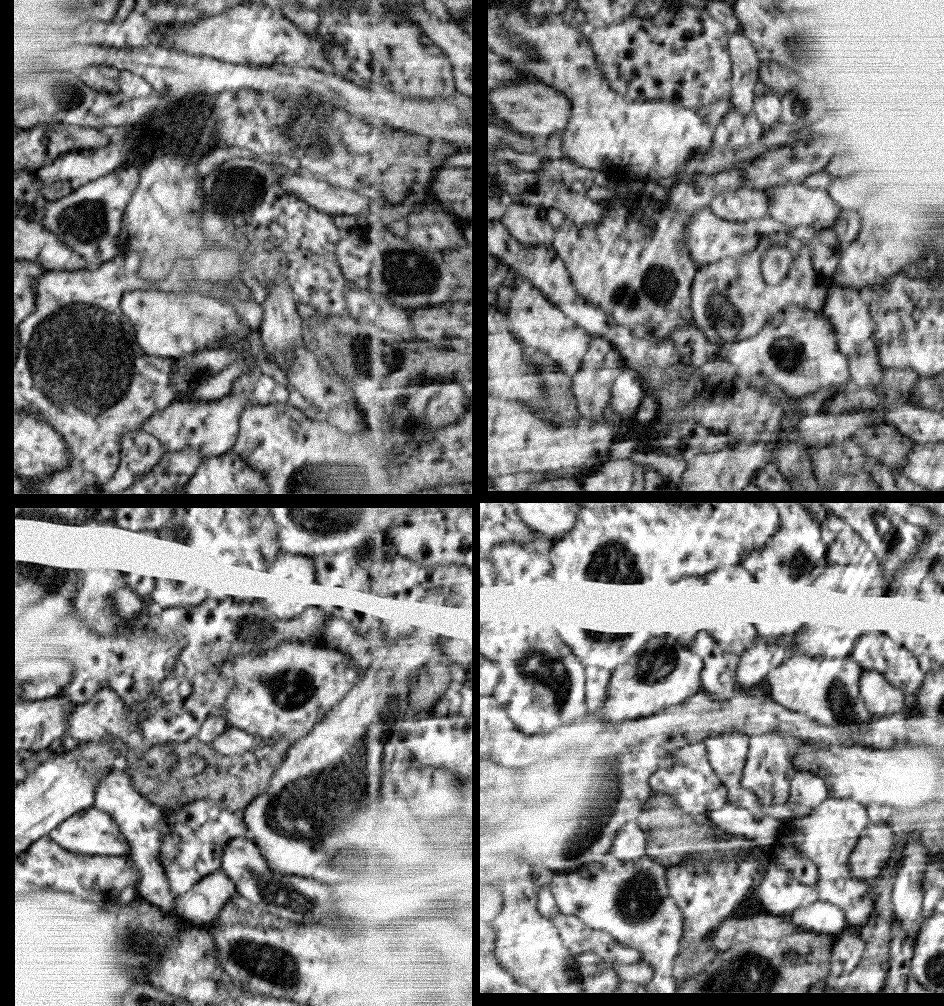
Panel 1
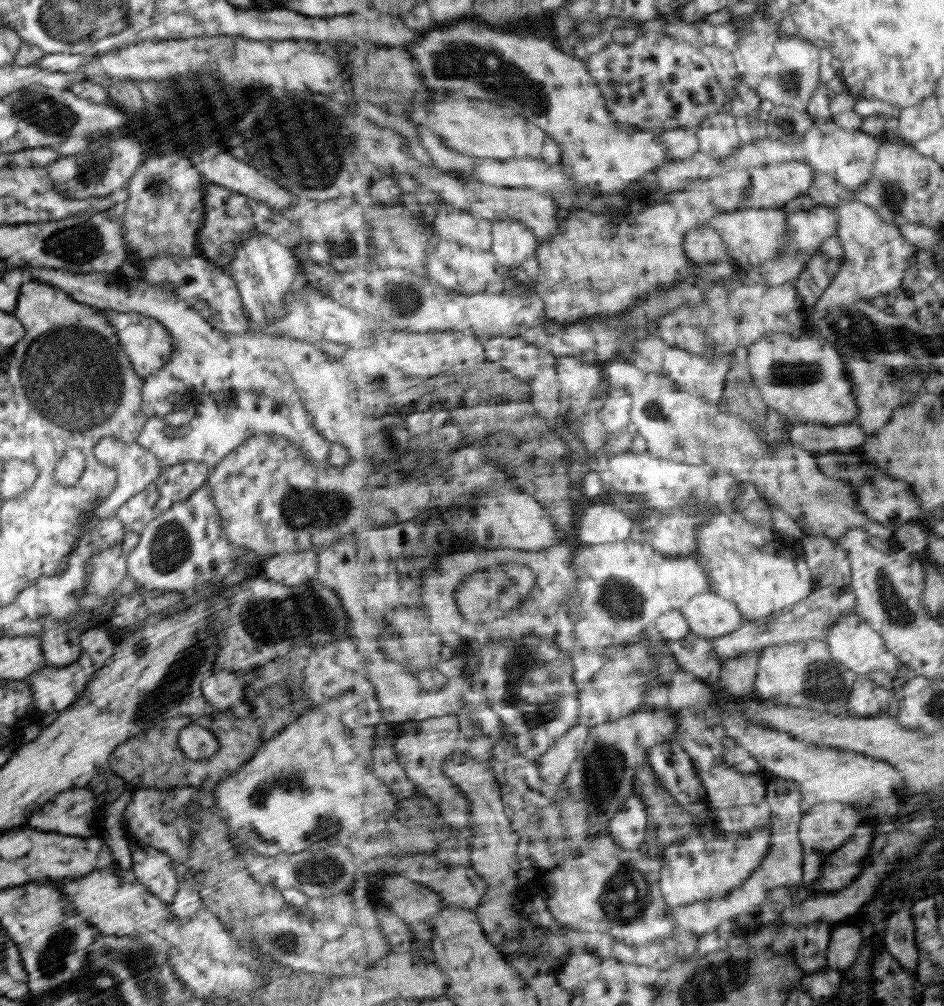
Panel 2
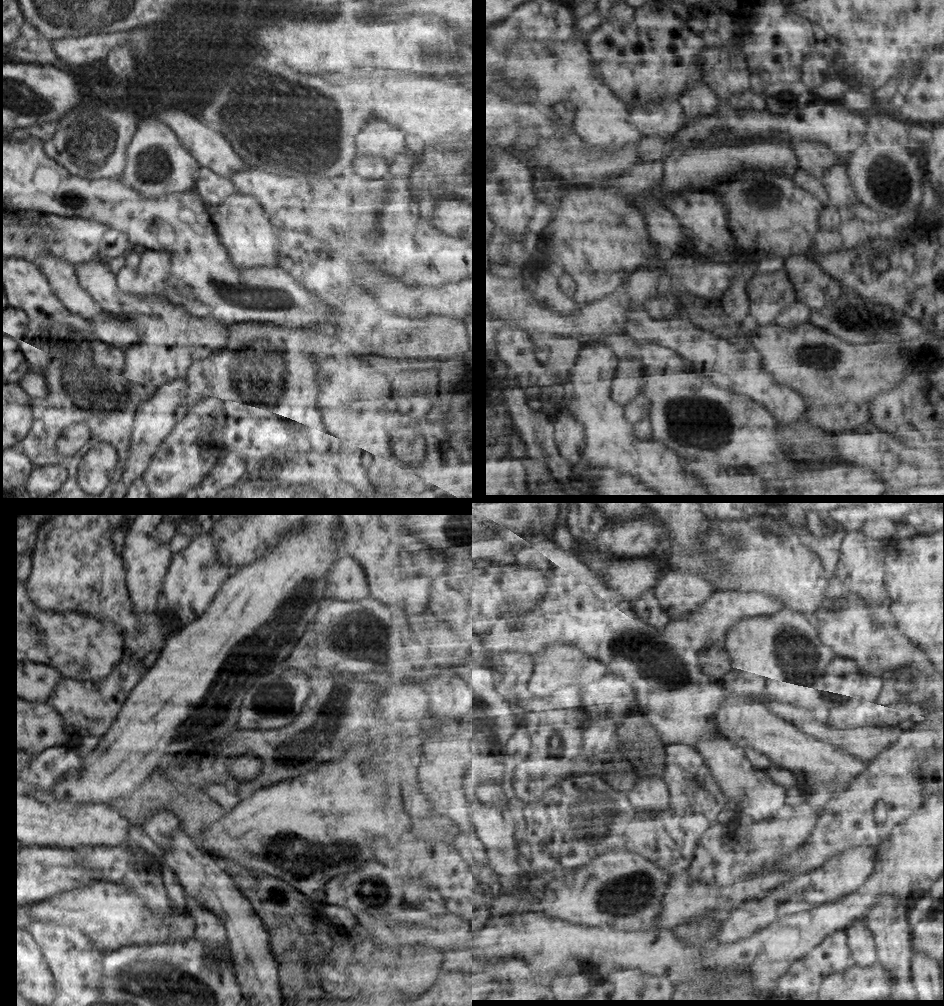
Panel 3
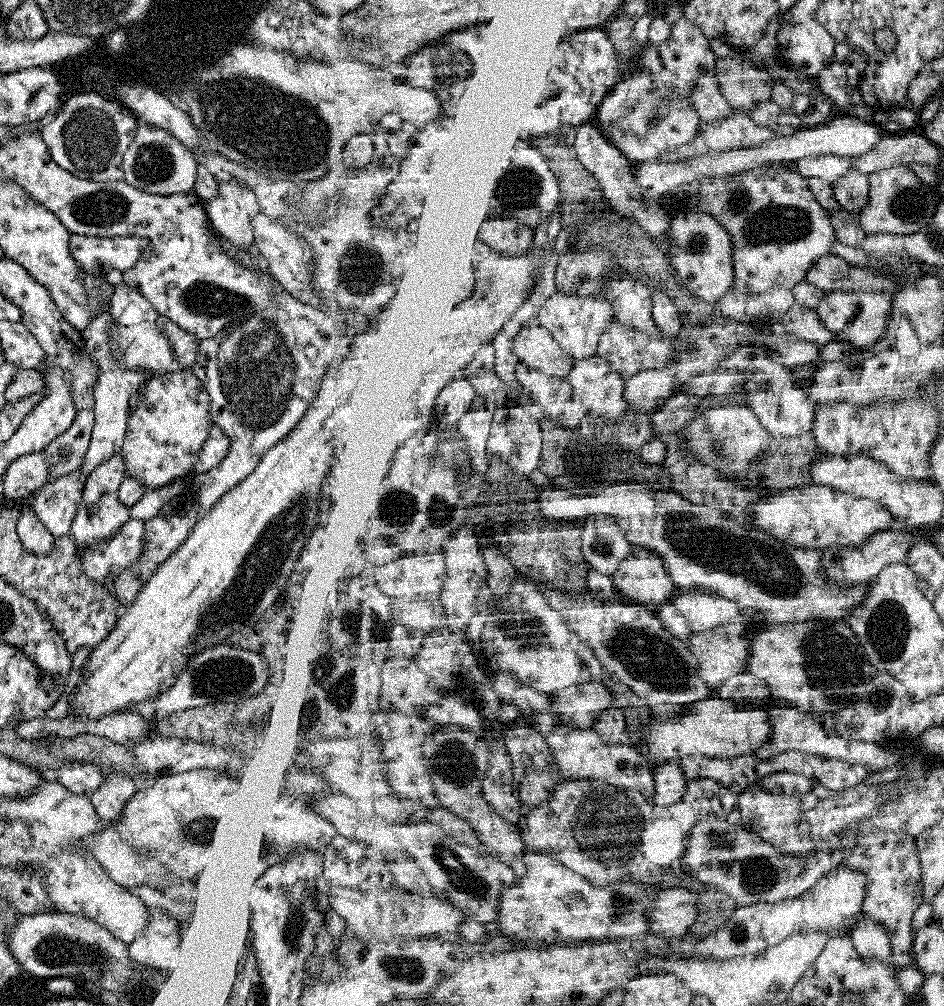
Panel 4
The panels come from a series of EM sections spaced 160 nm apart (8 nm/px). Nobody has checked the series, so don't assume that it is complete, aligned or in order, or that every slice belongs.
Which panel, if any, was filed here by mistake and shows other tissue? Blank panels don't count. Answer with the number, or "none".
none

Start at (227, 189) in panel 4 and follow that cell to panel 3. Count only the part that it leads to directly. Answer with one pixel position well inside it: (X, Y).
(244, 228)

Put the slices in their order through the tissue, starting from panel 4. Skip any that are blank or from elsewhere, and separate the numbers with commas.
4, 3, 2, 1

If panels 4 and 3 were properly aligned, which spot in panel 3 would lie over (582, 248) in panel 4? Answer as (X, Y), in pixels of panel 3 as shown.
(560, 225)

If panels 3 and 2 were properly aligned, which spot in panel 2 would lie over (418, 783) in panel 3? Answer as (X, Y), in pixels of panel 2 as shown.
(384, 764)

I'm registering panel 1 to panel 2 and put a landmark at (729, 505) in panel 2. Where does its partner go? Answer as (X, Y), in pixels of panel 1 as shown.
(746, 474)

